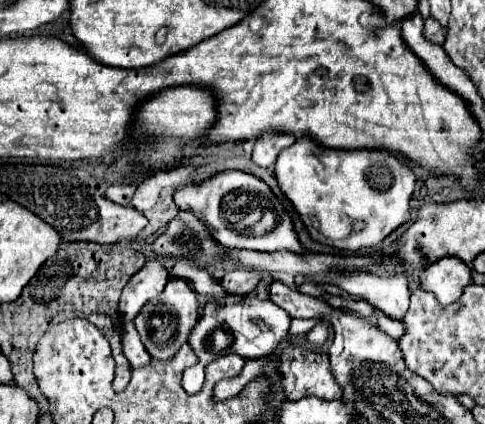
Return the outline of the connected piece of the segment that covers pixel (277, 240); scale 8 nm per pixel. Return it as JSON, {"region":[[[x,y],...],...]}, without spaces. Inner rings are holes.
{"region":[[[223,170],[203,182],[193,182],[193,184],[185,184],[185,186],[177,188],[173,198],[175,198],[175,204],[179,206],[179,210],[193,212],[221,246],[261,250],[261,252],[291,250],[297,254],[305,254],[303,246],[299,244],[299,240],[293,232],[293,222],[291,222],[285,206],[281,204],[279,198],[275,198],[275,194],[269,190],[269,186],[263,180],[259,180],[257,176],[251,176],[251,174],[245,174],[239,170]],[[267,210],[273,212],[275,226],[263,236],[253,236],[253,228],[251,228],[253,222],[259,222]]]}

